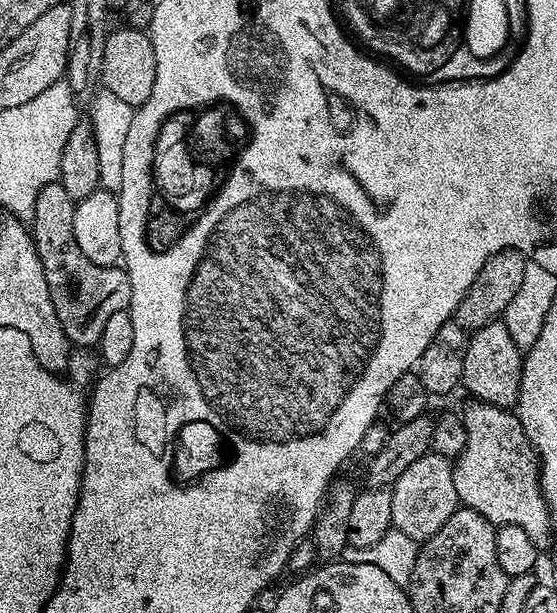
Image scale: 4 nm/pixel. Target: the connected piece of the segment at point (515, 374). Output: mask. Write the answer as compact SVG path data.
M502 320L476 329L467 339L462 388L475 393L471 394L474 400L484 401L502 409L511 409L519 401L523 358L524 354L517 347L517 343L513 343L509 336L509 327L505 327Z

